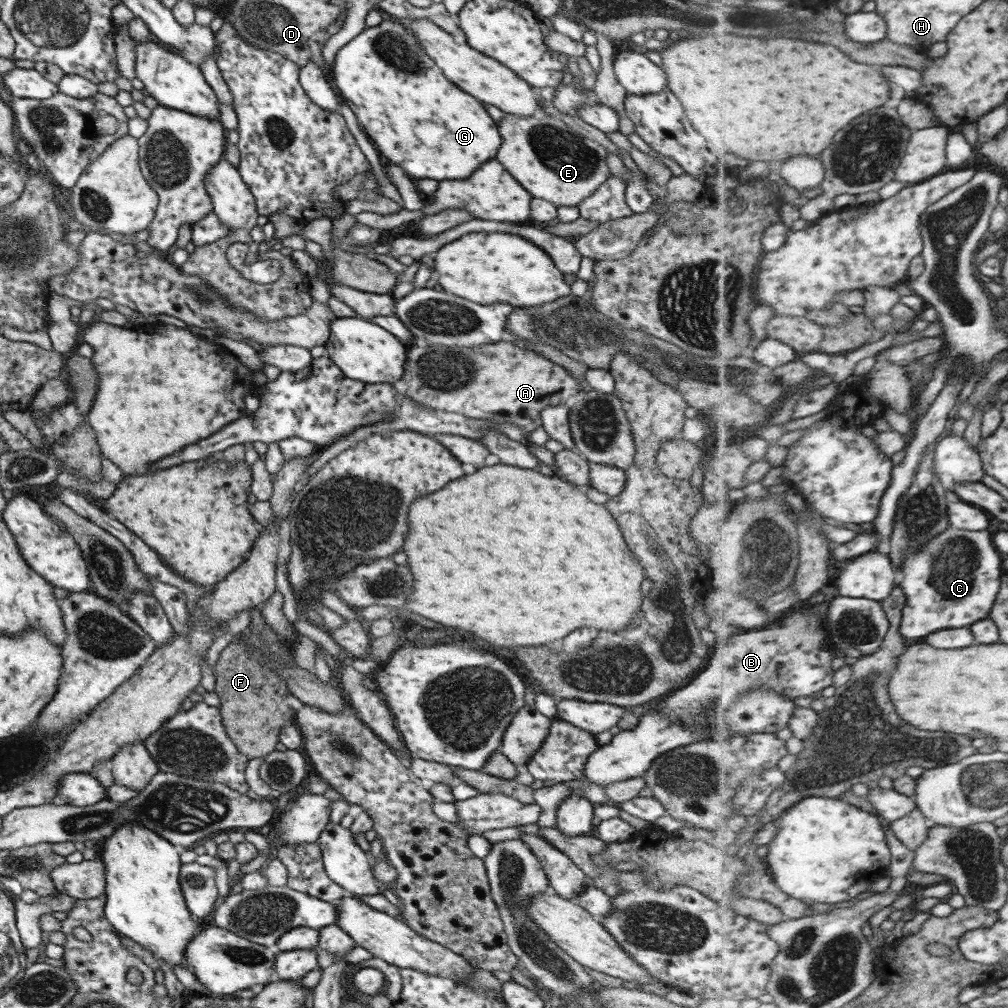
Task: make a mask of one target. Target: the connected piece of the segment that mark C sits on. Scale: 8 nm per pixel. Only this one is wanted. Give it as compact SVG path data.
M953 525L949 531L938 536L926 548L914 549L909 552L898 584L907 594L909 602L901 626L902 634L908 639L923 640L928 635L940 631L973 626L971 629L976 635L978 643L996 644L996 642L1000 642L1000 628L994 620L990 620L990 614L993 614L992 608L996 606L998 594L1003 587L1002 564L1004 564L1004 560L994 544L990 530L972 532L961 530Z

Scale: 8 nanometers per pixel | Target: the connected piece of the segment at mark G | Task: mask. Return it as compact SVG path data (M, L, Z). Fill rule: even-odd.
M383 21L378 26L364 29L346 46L342 46L336 54L332 83L344 102L354 110L363 132L374 140L373 145L380 150L379 154L404 168L404 172L414 178L468 178L482 162L494 158L500 148L502 138L496 122L488 116L484 106L446 80L411 30L400 23Z

